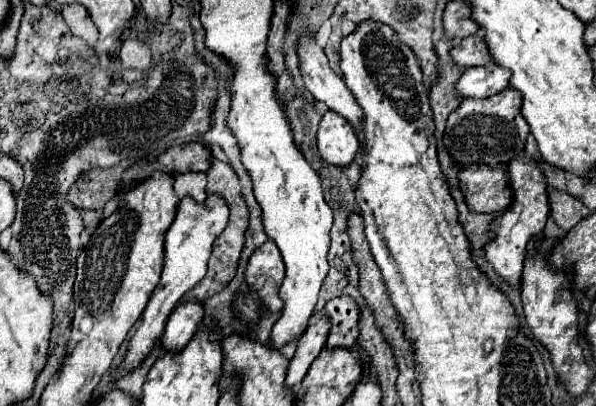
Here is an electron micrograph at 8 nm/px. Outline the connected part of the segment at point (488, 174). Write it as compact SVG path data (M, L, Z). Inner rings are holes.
M470 165L458 173L458 181L466 205L474 213L500 213L512 201L508 175L502 169Z

